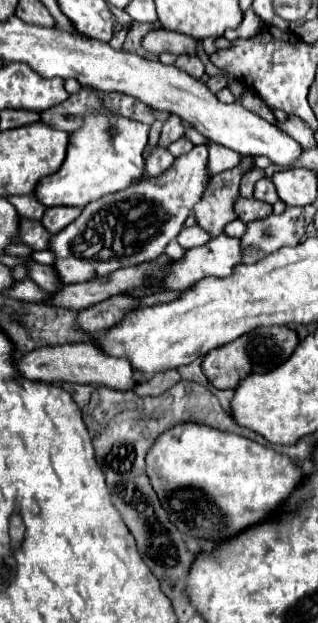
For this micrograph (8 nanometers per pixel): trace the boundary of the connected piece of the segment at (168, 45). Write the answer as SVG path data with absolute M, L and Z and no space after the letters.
M164 27L148 31L146 37L142 39L142 47L154 55L160 55L160 53L174 53L174 55L196 53L196 41L192 37L184 37L182 33L172 33Z

